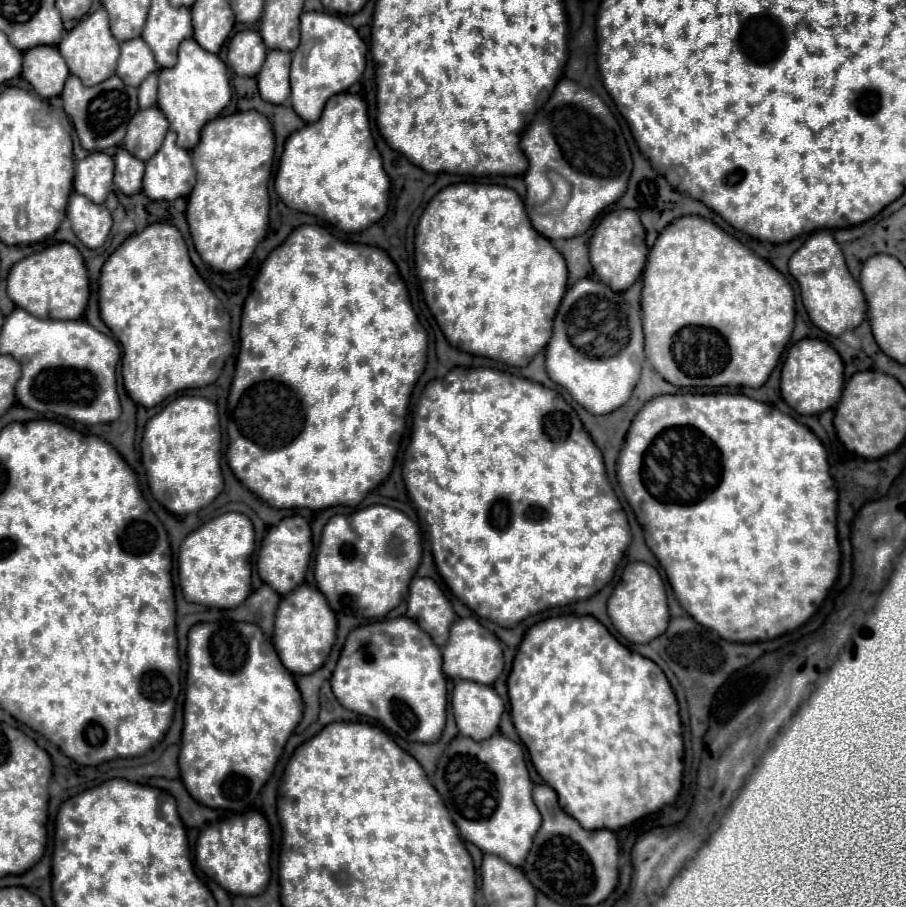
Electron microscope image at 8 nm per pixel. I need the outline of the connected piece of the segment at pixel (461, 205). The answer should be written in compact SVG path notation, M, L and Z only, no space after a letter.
M462 182L458 184L452 184L452 186L446 186L444 190L440 190L432 202L428 202L420 222L418 222L418 228L415 232L414 242L414 260L416 265L416 274L420 282L420 288L422 288L422 294L424 294L424 300L426 304L430 306L438 326L442 328L446 340L462 350L462 352L468 352L468 354L476 354L476 356L486 356L486 358L492 358L492 360L500 360L500 362L506 362L510 366L528 366L528 362L546 348L550 336L552 336L552 320L554 320L554 314L562 302L562 296L566 292L566 282L568 282L568 270L566 270L566 262L564 262L564 256L552 246L552 242L548 238L544 238L542 234L538 234L534 228L532 228L532 222L524 210L524 202L520 200L520 196L505 186L482 183L470 183Z

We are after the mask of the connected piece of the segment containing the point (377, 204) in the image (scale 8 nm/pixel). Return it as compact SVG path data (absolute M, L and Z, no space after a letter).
M348 92L332 96L326 102L324 114L320 116L318 122L296 130L286 140L284 152L280 156L280 166L274 180L274 188L288 208L320 216L342 232L362 232L386 214L390 182L382 168L382 158L372 140L366 104L360 96L348 94Z

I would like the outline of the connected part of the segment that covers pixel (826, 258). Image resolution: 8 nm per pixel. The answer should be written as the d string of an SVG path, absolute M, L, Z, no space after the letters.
M830 230L814 232L814 236L808 238L802 244L802 248L794 252L794 256L788 262L788 268L800 284L800 296L812 324L818 326L822 332L830 336L840 336L846 330L854 330L864 320L866 302L862 290L850 276L842 250Z

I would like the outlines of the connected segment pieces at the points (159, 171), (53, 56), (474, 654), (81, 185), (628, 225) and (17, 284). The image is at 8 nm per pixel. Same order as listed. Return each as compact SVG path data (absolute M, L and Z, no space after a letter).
M168 130L162 148L146 162L142 192L150 200L186 198L196 184L194 176L188 150L176 146L176 134Z
M34 46L24 52L22 76L40 98L58 96L68 78L68 66L54 46Z
M468 616L468 618L458 618L452 628L450 628L450 638L448 644L442 650L444 656L444 674L448 678L460 680L460 678L468 678L472 682L480 682L486 686L492 686L494 680L498 678L498 674L504 668L504 658L502 658L502 648L498 638L486 630L476 618Z
M90 152L84 160L76 164L74 190L78 194L84 194L86 198L92 198L92 202L102 204L112 188L112 174L112 156L104 152Z
M634 210L608 212L600 220L600 224L596 226L596 230L588 242L590 264L592 264L598 280L616 292L624 292L626 288L630 288L638 280L638 276L642 274L642 268L646 264L648 246L646 246L644 238L646 238L644 226Z
M68 242L54 244L42 252L16 262L8 274L10 300L36 318L82 318L88 304L88 272L78 248Z

